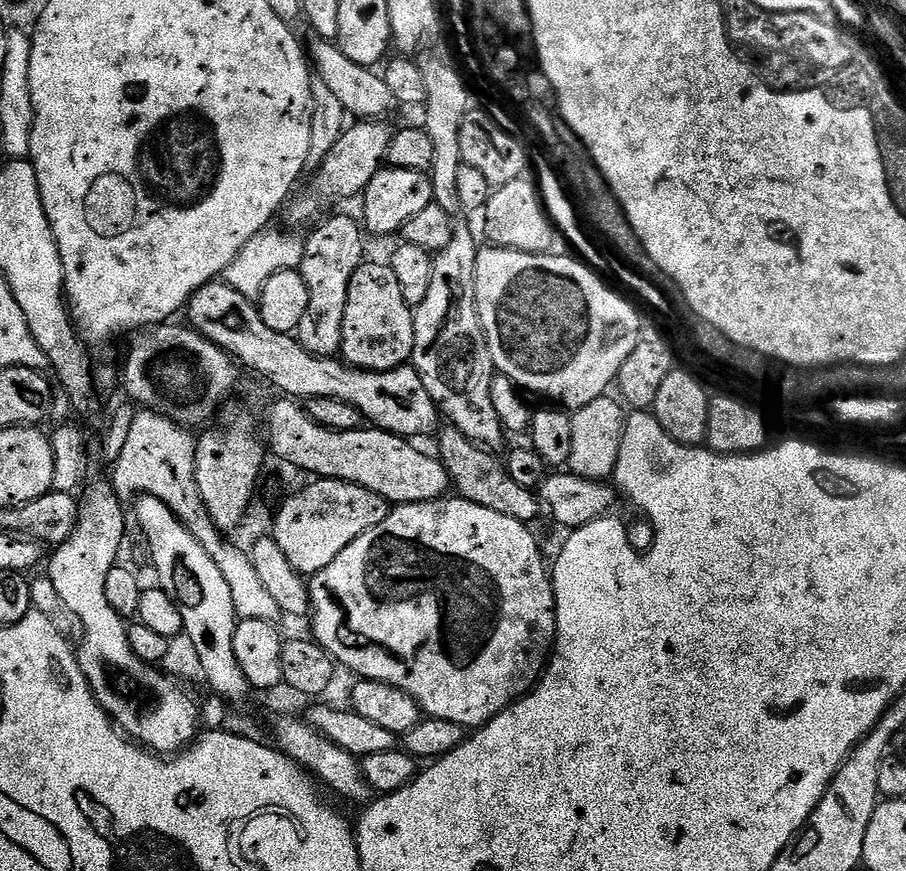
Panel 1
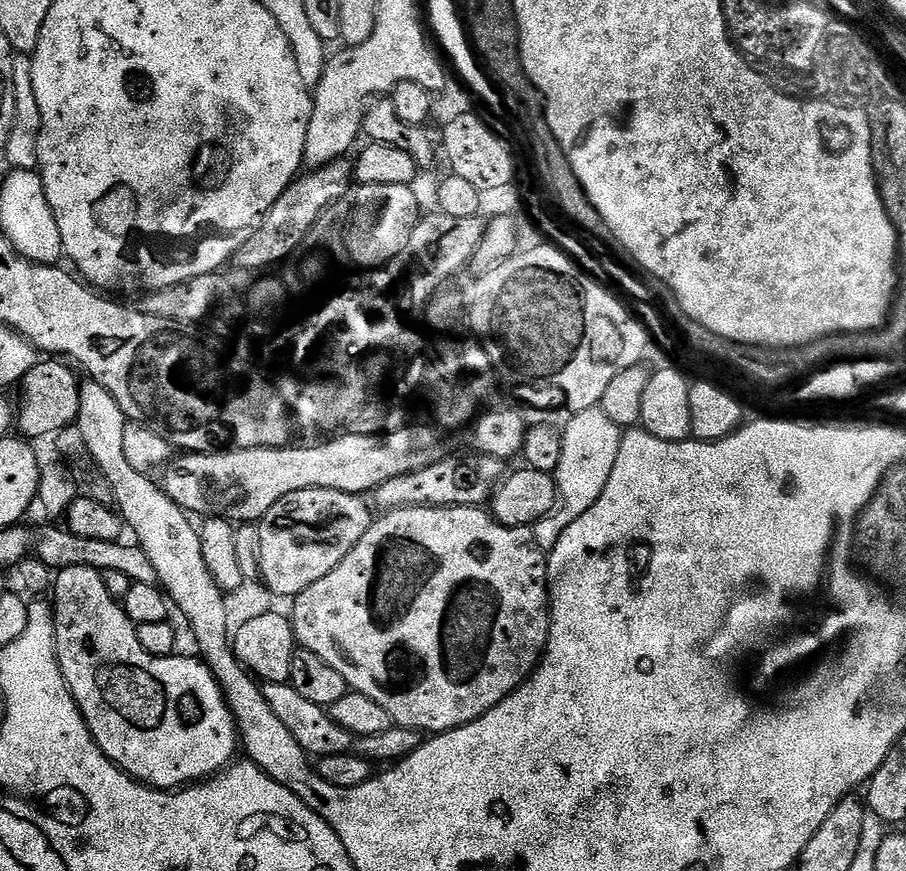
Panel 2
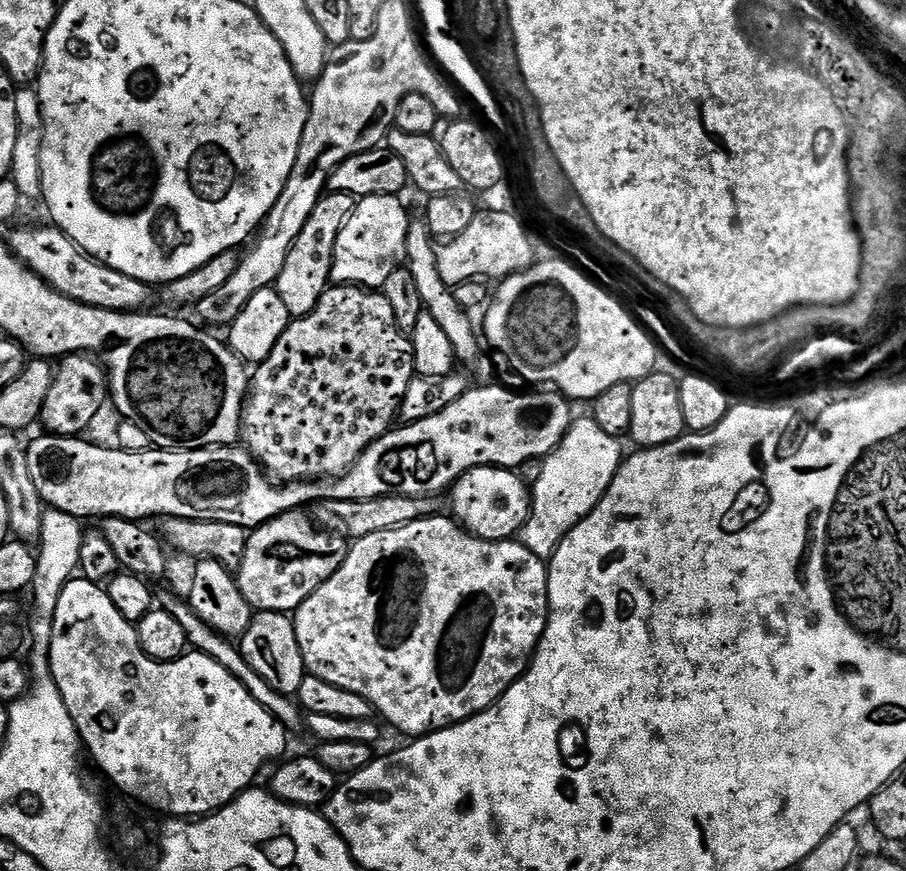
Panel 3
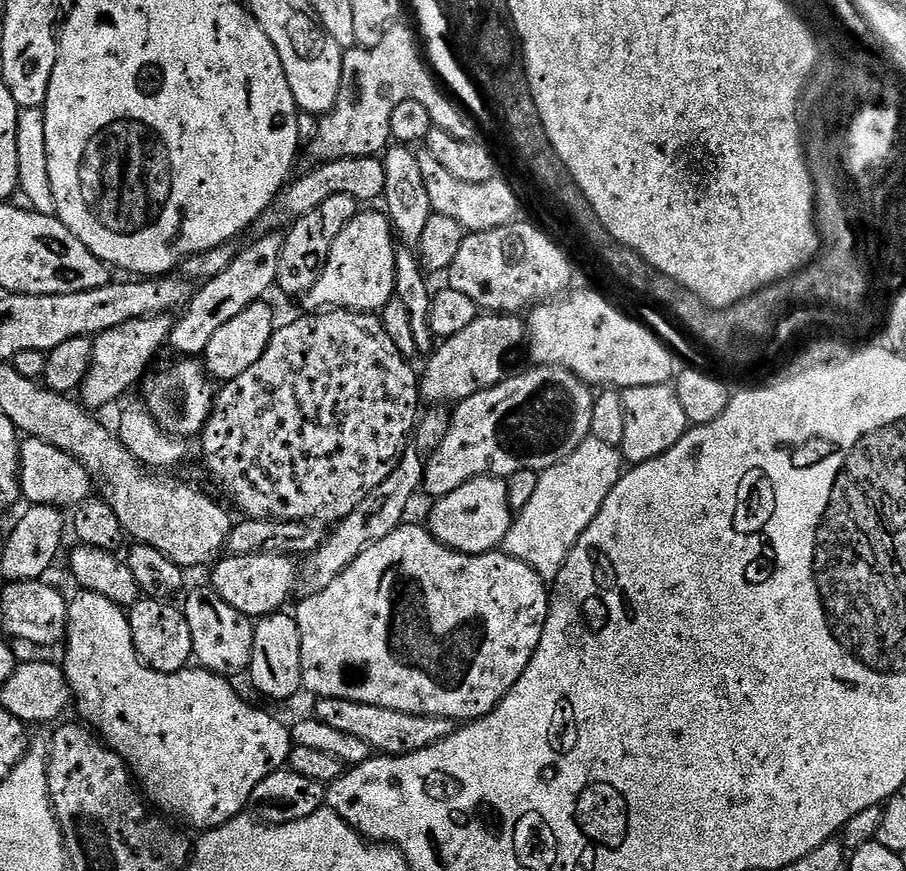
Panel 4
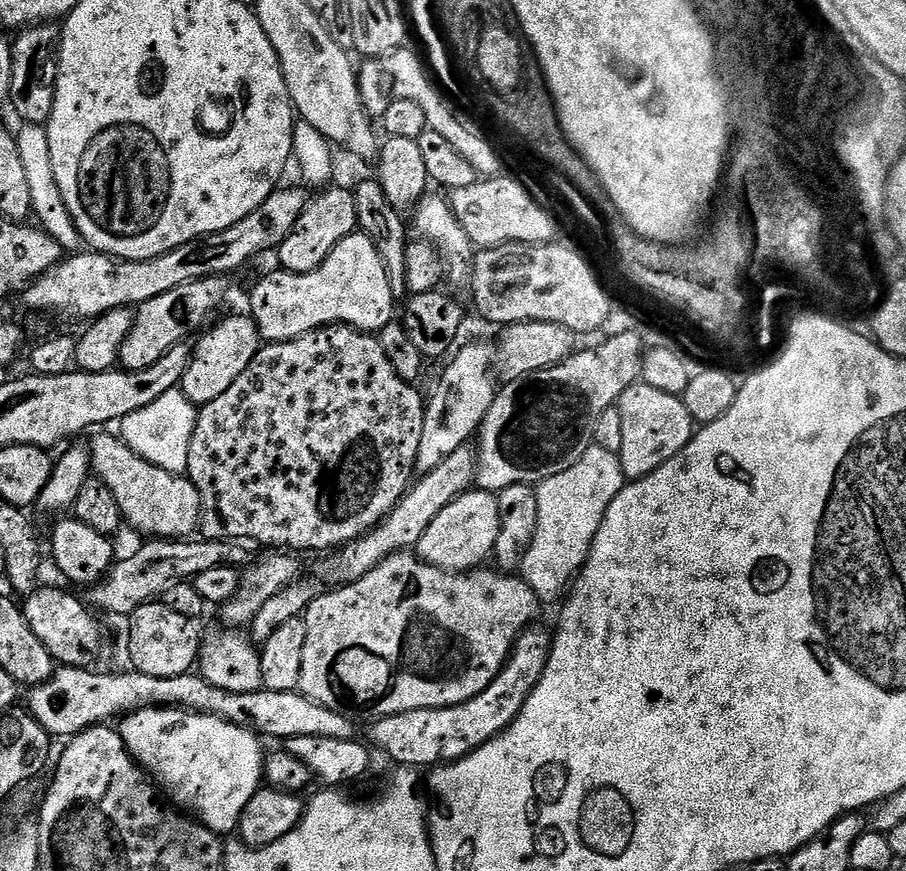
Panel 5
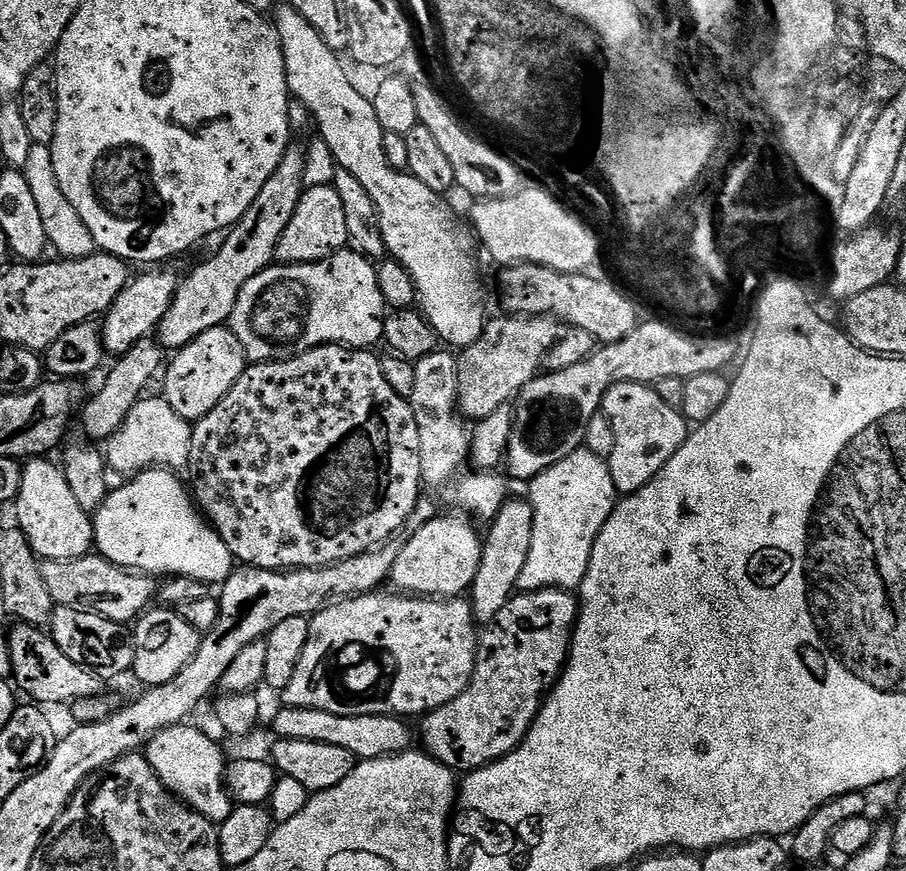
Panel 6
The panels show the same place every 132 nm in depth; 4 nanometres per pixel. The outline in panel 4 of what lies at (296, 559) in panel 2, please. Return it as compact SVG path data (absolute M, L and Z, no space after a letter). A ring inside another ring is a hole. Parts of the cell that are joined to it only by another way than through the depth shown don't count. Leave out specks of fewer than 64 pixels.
M263 552L253 556L229 555L225 558L217 559L211 569L212 579L210 585L213 590L221 595L221 598L234 606L235 610L242 614L259 618L270 616L273 612L281 611L285 607L284 603L291 598L292 592L298 588L298 568L291 555L279 552Z

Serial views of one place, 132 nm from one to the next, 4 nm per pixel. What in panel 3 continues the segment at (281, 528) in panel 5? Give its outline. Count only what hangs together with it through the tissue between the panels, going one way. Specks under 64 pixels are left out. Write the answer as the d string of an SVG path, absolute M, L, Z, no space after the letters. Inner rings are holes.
M355 284L329 286L322 294L322 298L318 298L318 306L314 306L314 310L310 314L293 319L282 334L282 338L278 338L274 350L270 350L270 354L261 364L255 365L250 376L248 398L244 406L244 418L240 421L240 440L261 469L273 481L280 484L327 480L342 476L355 466L360 455L373 442L385 436L393 427L400 410L400 403L406 394L406 386L410 386L410 382L415 376L416 367L414 366L411 339L398 326L398 322L394 318L394 310L391 309L390 302L386 302L383 291L357 288Z

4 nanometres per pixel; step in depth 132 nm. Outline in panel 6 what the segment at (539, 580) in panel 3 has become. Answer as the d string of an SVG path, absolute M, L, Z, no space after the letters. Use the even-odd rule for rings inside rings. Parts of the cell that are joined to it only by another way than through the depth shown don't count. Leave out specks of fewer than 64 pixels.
M377 590L367 596L349 596L311 617L306 650L302 650L302 658L298 658L298 670L294 670L290 686L282 690L287 707L326 710L343 716L420 718L466 690L474 674L478 643L478 623L471 603L464 598L391 595Z

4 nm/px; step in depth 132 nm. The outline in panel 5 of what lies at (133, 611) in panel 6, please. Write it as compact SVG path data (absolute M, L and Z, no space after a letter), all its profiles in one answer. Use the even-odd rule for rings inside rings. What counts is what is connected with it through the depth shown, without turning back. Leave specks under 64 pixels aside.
M152 538L144 543L148 544L142 545L137 552L130 553L125 560L117 559L112 569L97 584L87 589L86 600L93 609L101 608L104 612L113 612L116 616L127 618L134 610L138 610L138 606L159 597L169 585L191 581L198 574L202 574L202 570L214 570L214 566L219 564L241 566L240 564L249 563L248 552L244 549L247 547L243 543L229 542L227 539Z

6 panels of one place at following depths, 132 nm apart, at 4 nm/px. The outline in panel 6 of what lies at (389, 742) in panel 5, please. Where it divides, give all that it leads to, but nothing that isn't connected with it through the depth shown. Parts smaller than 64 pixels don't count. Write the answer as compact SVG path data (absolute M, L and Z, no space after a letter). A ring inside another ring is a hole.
M543 588L537 592L520 592L513 595L491 624L479 633L476 645L474 674L462 694L434 711L427 713L418 724L418 740L423 751L442 762L457 774L476 772L510 754L524 741L532 729L540 708L556 687L568 652L572 648L572 629L576 626L578 600L571 591L563 588Z

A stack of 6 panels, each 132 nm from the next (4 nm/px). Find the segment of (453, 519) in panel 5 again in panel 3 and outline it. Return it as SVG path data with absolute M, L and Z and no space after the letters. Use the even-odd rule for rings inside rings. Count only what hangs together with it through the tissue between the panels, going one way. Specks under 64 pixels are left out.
M475 468L460 477L450 489L451 515L472 536L483 540L510 540L532 514L529 485L511 468Z

